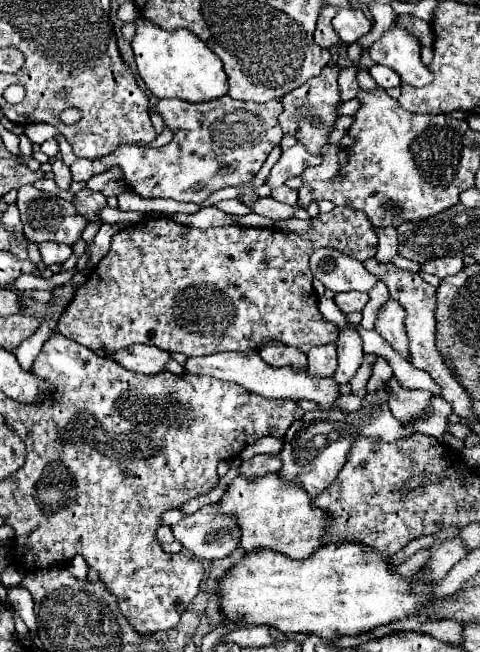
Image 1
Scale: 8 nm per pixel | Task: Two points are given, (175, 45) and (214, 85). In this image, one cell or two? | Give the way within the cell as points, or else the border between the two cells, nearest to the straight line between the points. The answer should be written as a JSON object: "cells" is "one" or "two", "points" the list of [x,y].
{"cells":"one","points":[[192,67]]}

